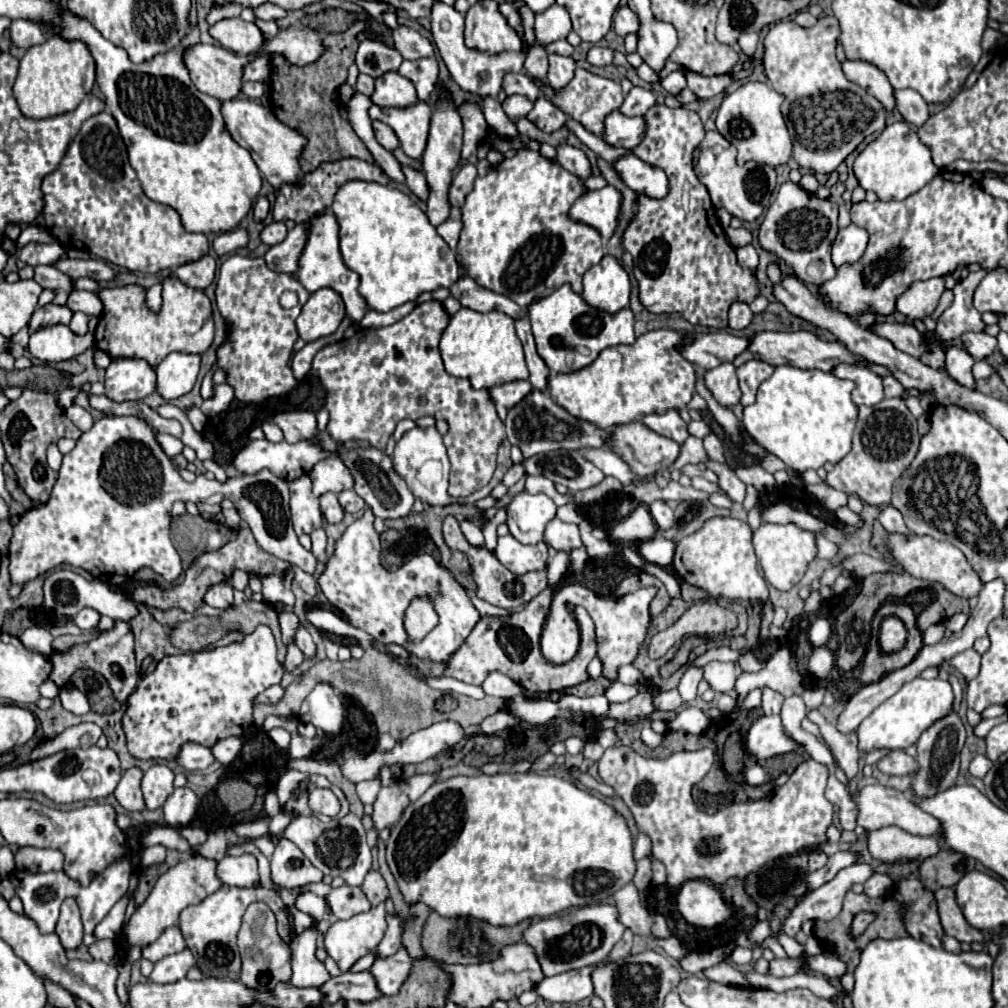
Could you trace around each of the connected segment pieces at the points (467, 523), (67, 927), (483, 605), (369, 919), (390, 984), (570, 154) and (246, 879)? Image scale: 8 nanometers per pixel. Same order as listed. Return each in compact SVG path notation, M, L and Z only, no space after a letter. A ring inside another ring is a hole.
M464 519L464 523L460 523L462 525L462 531L464 531L464 535L468 537L468 541L472 543L472 545L482 545L484 543L484 537L482 537L482 529L474 523L474 521L470 521L470 519Z
M66 899L60 909L60 919L56 925L56 935L60 937L60 943L64 949L78 949L82 945L82 919L76 899Z
M472 595L470 601L472 601L472 605L474 605L482 615L508 615L508 613L510 613L510 611L504 611L504 609L500 609L500 607L494 607L494 605L478 599L476 595Z
M380 903L366 913L358 913L346 921L332 923L324 935L324 943L328 955L336 961L340 971L350 971L358 959L378 947L384 933L386 909L384 903Z
M398 949L394 955L384 957L384 959L376 959L374 965L370 967L370 973L376 979L378 991L382 995L396 995L400 985L406 981L408 973L410 973L410 957L406 953L406 949Z
M560 145L560 147L558 147L558 163L560 163L566 171L570 171L570 173L582 177L582 179L592 175L590 163L588 163L586 155L584 155L580 149L574 149L574 147L570 147L570 145Z
M244 853L240 857L224 857L224 861L218 861L216 873L224 885L252 887L260 881L258 859L252 853Z

